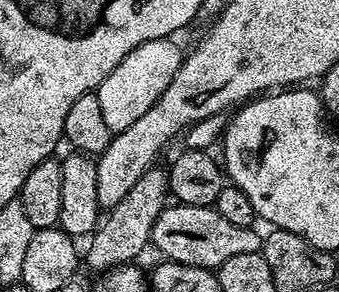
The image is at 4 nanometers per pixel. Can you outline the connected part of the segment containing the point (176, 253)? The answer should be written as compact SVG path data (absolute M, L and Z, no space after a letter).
M170 203L159 214L159 218L153 227L152 247L158 248L162 252L162 257L168 258L174 264L186 264L187 266L199 266L216 270L220 264L227 262L227 258L235 258L235 254L255 254L261 251L263 243L262 233L256 232L256 227L235 226L232 222L227 222L222 214L217 212L216 207L191 206L190 204Z

